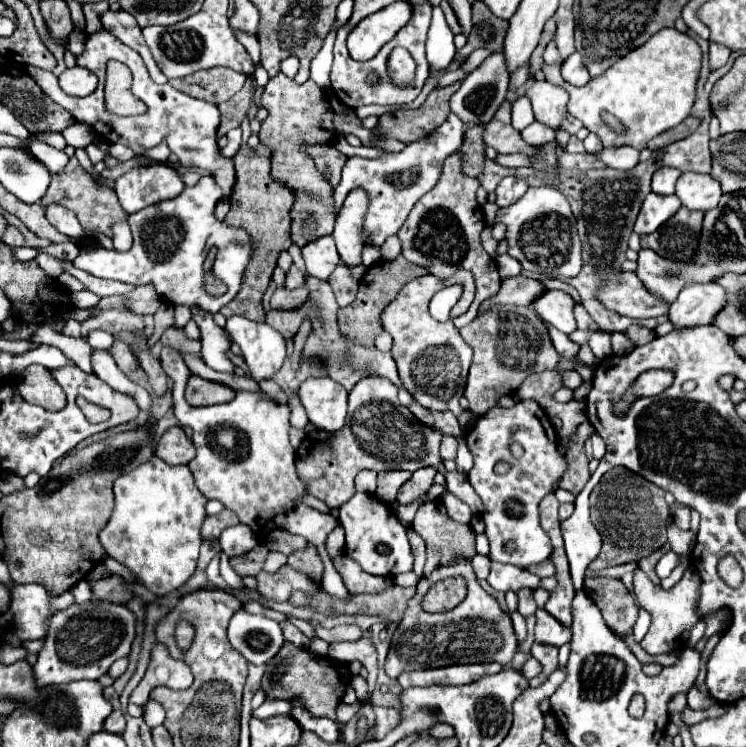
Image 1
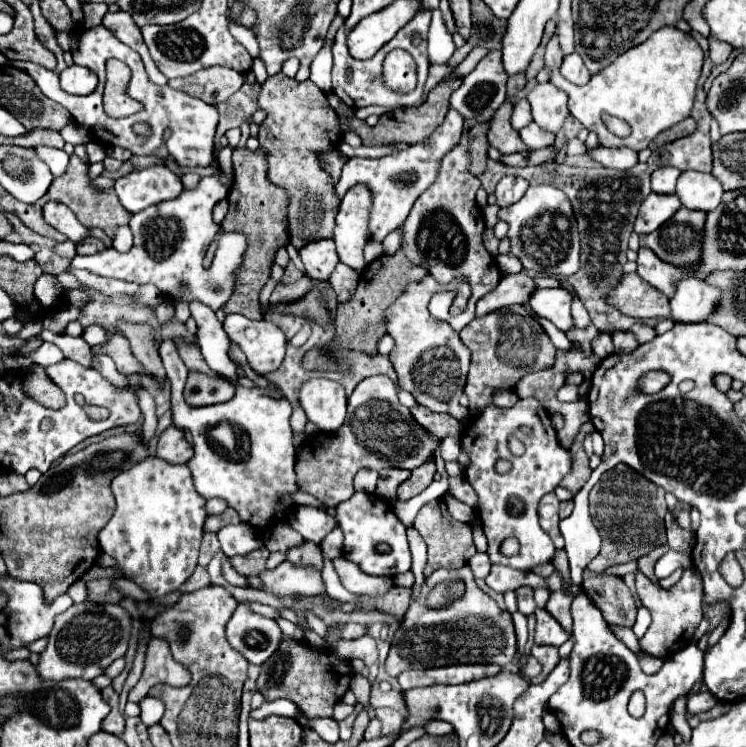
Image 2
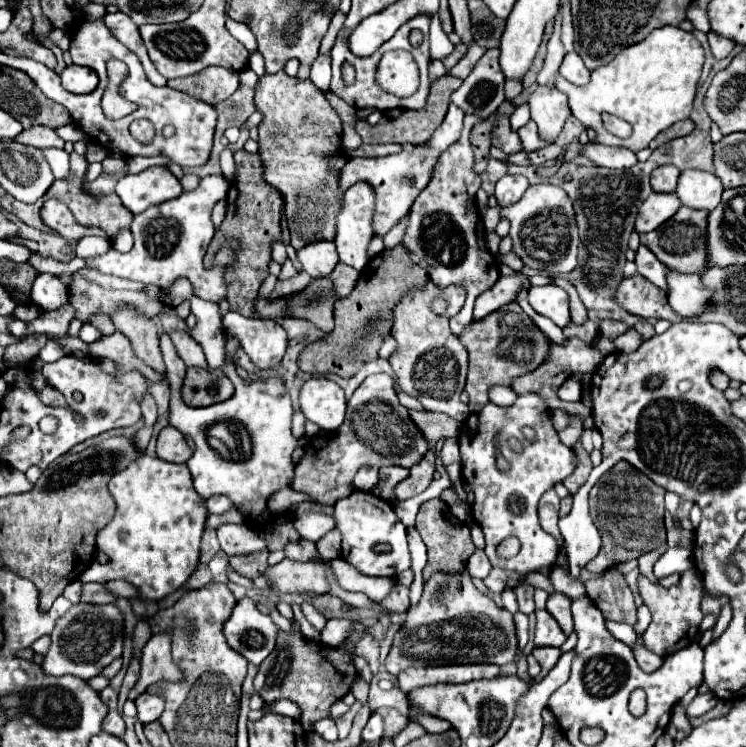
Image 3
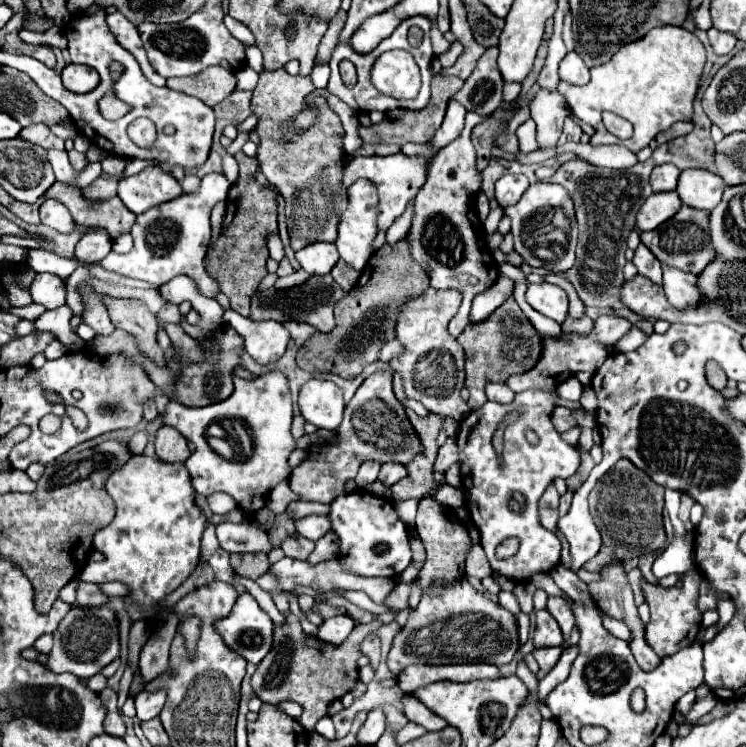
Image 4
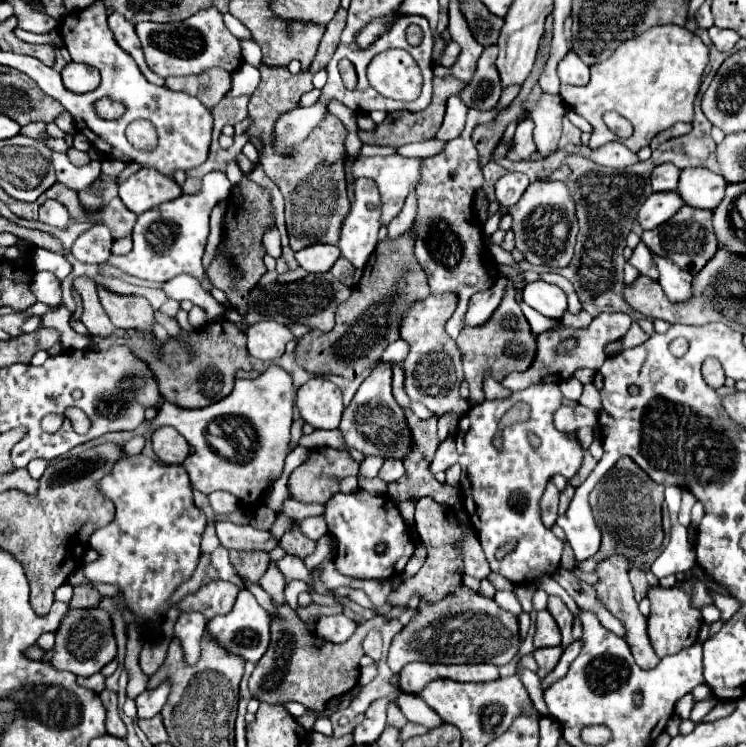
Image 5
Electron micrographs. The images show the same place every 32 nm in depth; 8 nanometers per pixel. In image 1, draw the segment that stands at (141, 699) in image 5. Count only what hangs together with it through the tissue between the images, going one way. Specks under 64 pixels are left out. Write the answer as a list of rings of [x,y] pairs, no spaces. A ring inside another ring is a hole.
[[[148,700],[148,702],[144,704],[144,714],[142,714],[142,718],[144,718],[144,722],[146,722],[150,728],[160,726],[160,724],[164,722],[164,708],[162,708],[162,704],[156,702],[156,700]]]

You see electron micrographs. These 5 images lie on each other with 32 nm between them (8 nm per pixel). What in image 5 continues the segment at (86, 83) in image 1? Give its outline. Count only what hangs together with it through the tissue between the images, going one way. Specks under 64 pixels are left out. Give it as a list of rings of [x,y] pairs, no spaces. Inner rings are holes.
[[[68,62],[62,70],[62,82],[70,92],[92,92],[100,84],[100,72],[88,64]]]

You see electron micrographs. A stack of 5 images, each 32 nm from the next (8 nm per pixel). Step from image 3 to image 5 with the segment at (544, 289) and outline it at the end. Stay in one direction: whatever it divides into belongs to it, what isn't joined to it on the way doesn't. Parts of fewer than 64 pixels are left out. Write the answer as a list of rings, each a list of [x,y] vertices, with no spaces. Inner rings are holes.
[[[544,280],[526,282],[524,302],[536,312],[540,312],[542,316],[548,316],[554,320],[560,320],[566,310],[566,294],[558,286],[548,284]]]

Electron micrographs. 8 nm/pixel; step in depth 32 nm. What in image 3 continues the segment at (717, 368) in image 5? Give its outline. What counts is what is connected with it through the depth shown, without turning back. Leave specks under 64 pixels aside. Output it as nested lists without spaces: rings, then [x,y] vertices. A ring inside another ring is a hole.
[[[712,370],[709,380],[711,384],[714,384],[714,388],[718,388],[718,390],[726,390],[729,387],[730,378],[721,371]]]

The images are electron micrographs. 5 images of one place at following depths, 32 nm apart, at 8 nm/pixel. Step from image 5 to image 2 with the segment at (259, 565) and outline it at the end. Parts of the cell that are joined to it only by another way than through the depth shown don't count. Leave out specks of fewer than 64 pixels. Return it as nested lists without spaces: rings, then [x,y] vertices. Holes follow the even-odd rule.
[[[262,548],[258,552],[250,552],[246,556],[234,556],[230,558],[230,564],[234,566],[234,570],[242,576],[254,576],[260,574],[262,570],[266,570],[266,560],[268,560],[268,550]]]

